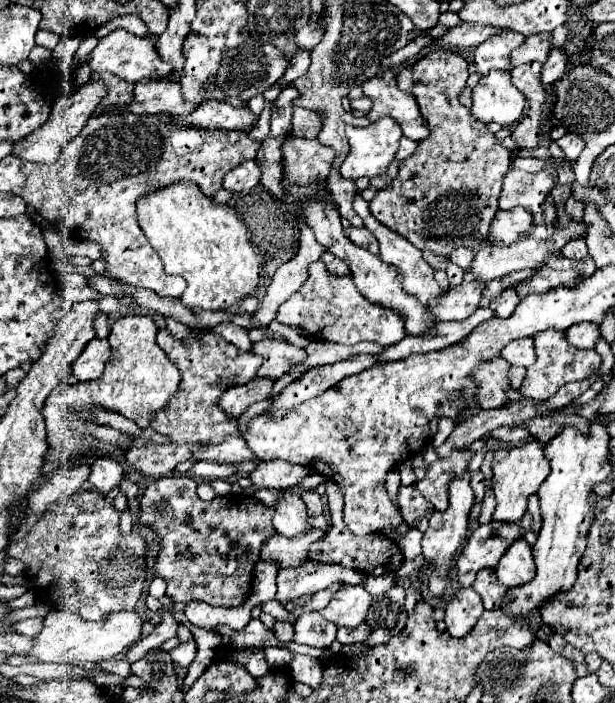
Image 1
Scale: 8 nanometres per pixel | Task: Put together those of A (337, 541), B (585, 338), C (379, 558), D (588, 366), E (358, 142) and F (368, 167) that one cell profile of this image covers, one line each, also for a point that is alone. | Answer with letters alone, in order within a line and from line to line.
A C
B
D
E F

